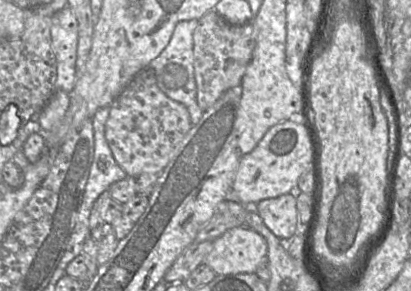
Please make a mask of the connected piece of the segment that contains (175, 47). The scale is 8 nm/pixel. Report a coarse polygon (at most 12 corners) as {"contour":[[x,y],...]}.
{"contour":[[198,20],[179,22],[166,48],[148,67],[158,87],[188,109],[197,102],[193,33]]}

